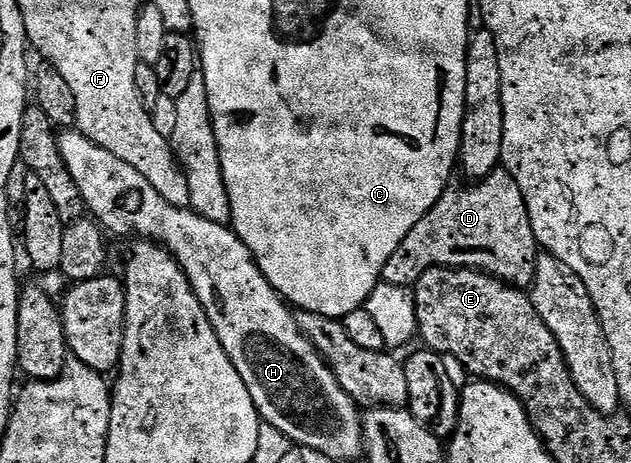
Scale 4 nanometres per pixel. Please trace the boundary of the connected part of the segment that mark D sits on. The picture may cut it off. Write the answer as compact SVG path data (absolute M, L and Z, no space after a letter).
M503 166L491 172L486 178L475 182L453 182L448 189L434 202L434 206L406 238L402 238L402 246L390 254L390 262L384 267L383 283L411 288L431 268L474 268L487 270L491 275L505 280L507 284L521 290L528 290L535 278L535 264L538 245L534 226L530 226L530 214L526 210L526 198L522 198L522 189L518 182Z

